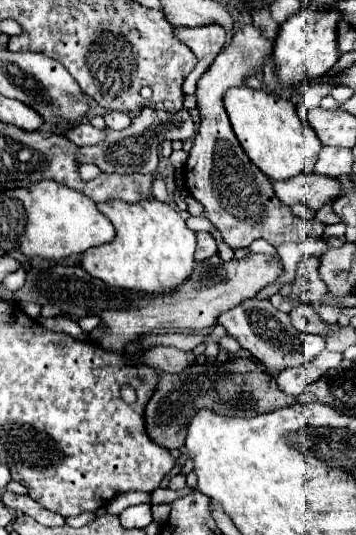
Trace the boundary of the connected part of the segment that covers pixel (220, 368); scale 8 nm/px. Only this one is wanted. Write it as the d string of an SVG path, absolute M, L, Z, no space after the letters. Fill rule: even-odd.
M236 359L236 361L206 361L206 363L194 363L188 371L180 375L164 373L160 377L160 383L152 395L152 399L146 405L146 429L154 443L158 443L164 449L180 449L186 439L186 427L190 425L190 419L202 409L210 407L212 411L218 411L218 415L230 415L230 417L254 417L258 413L268 413L280 407L296 405L296 397L284 395L274 377L266 373L258 363L252 359ZM230 375L238 377L238 383L230 379Z

